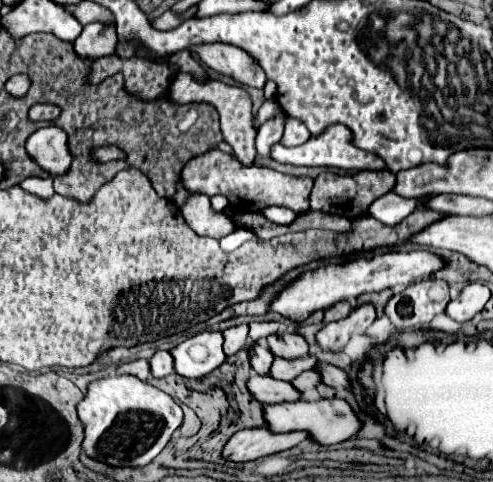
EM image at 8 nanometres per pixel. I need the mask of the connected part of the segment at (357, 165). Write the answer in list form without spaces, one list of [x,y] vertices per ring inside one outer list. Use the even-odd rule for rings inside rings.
[[[331,124],[325,128],[325,134],[311,136],[305,144],[297,148],[273,148],[271,158],[283,164],[295,164],[295,166],[335,166],[341,170],[381,170],[385,168],[383,160],[379,156],[373,156],[371,152],[365,152],[353,144],[353,134],[347,126]]]

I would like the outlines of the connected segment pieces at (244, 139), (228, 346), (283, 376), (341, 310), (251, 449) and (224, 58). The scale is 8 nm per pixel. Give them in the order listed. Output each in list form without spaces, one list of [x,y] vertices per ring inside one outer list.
[[[181,73],[177,75],[177,84],[173,82],[171,86],[171,96],[181,102],[181,104],[187,104],[187,102],[209,102],[217,108],[219,116],[221,116],[221,134],[223,134],[223,140],[233,148],[237,160],[245,166],[251,166],[253,160],[255,160],[255,134],[253,132],[253,126],[249,124],[251,120],[251,98],[249,94],[239,88],[239,86],[229,86],[229,84],[223,84],[219,80],[205,80],[205,82],[199,82],[193,74]]]
[[[241,324],[241,326],[227,328],[227,330],[223,332],[223,336],[225,336],[225,344],[223,344],[225,354],[231,356],[231,354],[239,352],[239,350],[245,346],[247,336],[249,336],[249,326],[247,326],[247,324]]]
[[[305,356],[305,358],[301,358],[301,360],[281,360],[281,358],[275,358],[269,376],[277,378],[277,380],[291,382],[291,380],[297,378],[301,372],[311,370],[311,368],[315,368],[315,366],[317,366],[317,358],[315,358],[315,356]]]
[[[341,300],[337,304],[333,304],[331,308],[325,310],[325,322],[333,322],[333,320],[343,320],[345,316],[349,316],[353,312],[353,302],[347,302],[347,300]]]
[[[267,426],[247,428],[247,430],[233,434],[233,438],[229,438],[229,442],[225,444],[223,456],[227,460],[233,460],[233,462],[259,460],[259,458],[277,454],[277,452],[289,450],[289,448],[293,448],[309,438],[311,438],[309,432],[275,434],[275,432],[269,432]]]
[[[215,42],[215,44],[195,46],[195,50],[191,52],[195,52],[201,58],[201,62],[205,62],[209,68],[227,74],[245,86],[253,86],[253,88],[265,86],[267,78],[263,68],[243,48]]]

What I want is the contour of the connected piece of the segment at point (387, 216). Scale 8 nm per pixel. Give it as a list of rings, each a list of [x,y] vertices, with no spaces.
[[[387,192],[375,204],[369,206],[369,214],[383,224],[397,224],[397,220],[401,220],[403,216],[409,216],[409,212],[413,212],[415,206],[417,206],[417,200],[401,198],[395,192]]]

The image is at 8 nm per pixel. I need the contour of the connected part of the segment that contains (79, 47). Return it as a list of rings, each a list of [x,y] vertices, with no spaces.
[[[93,22],[83,28],[83,32],[75,40],[75,52],[79,56],[107,56],[113,54],[117,46],[117,32],[113,24]]]

